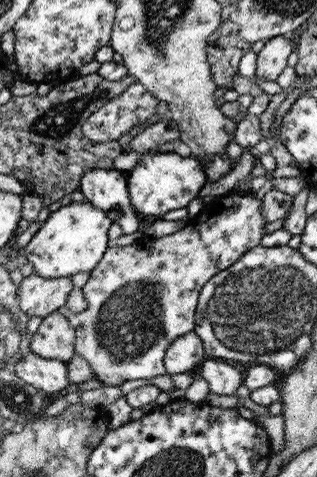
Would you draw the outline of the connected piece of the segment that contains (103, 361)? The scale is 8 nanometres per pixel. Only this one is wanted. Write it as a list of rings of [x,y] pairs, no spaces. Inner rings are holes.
[[[231,192],[225,194],[217,199],[211,199],[206,207],[200,211],[200,213],[189,221],[179,231],[160,237],[150,238],[143,237],[133,244],[126,246],[110,245],[109,248],[102,255],[102,259],[98,261],[98,265],[90,271],[89,279],[82,287],[82,293],[88,306],[80,313],[74,313],[65,305],[60,307],[58,311],[66,316],[68,322],[72,327],[76,329],[76,352],[82,356],[88,363],[90,363],[90,369],[94,370],[94,379],[101,381],[102,385],[118,385],[120,386],[124,381],[132,381],[132,379],[150,379],[154,376],[166,374],[166,368],[164,367],[164,357],[166,357],[166,350],[168,346],[178,337],[193,331],[196,326],[195,311],[198,305],[198,299],[200,295],[200,289],[208,283],[208,280],[216,275],[219,271],[228,269],[231,265],[234,265],[246,251],[250,248],[260,246],[261,239],[264,237],[264,227],[268,225],[264,214],[262,214],[262,200],[256,199],[254,194]]]

